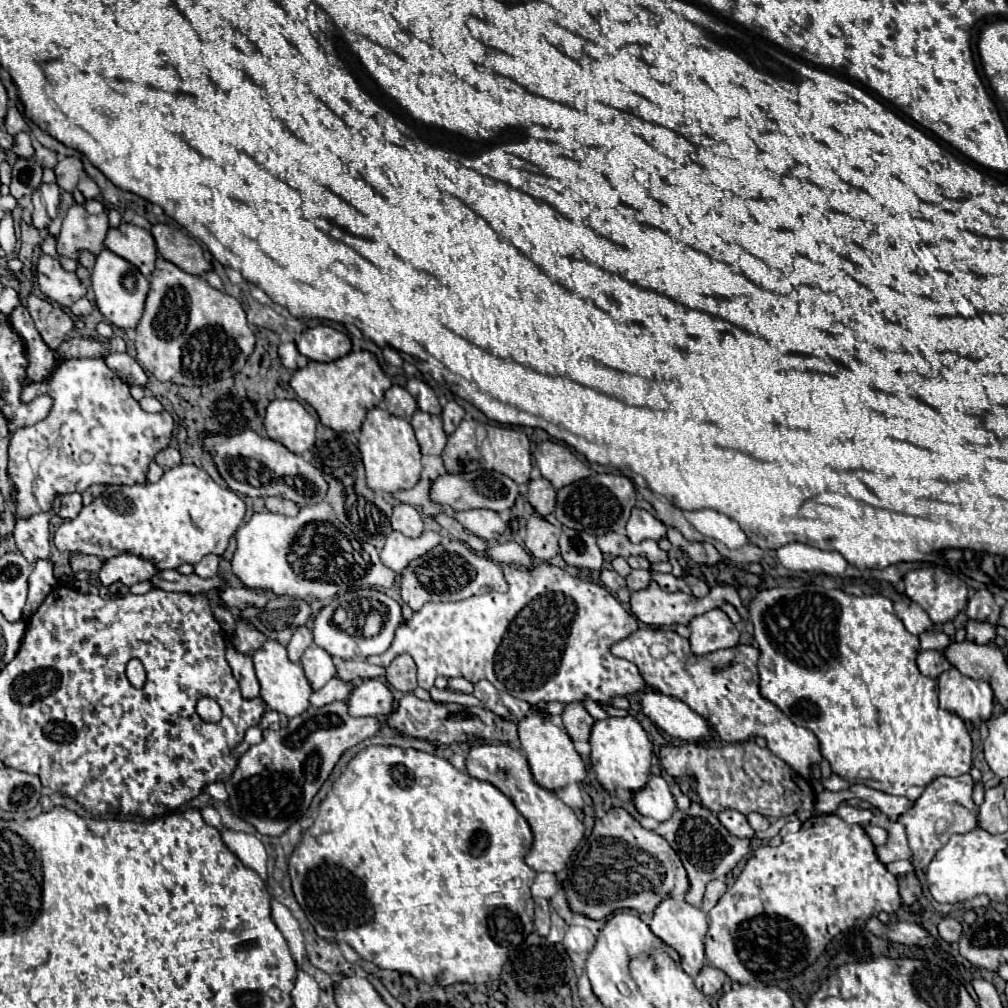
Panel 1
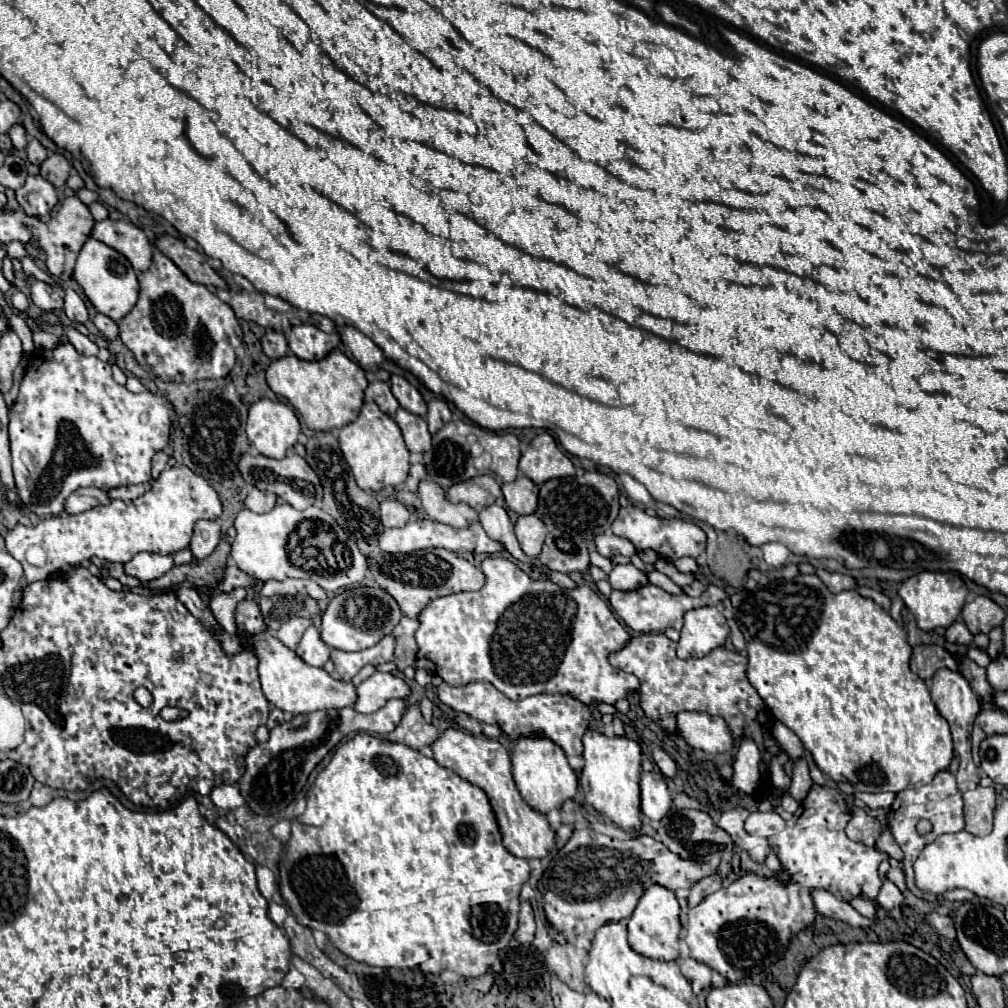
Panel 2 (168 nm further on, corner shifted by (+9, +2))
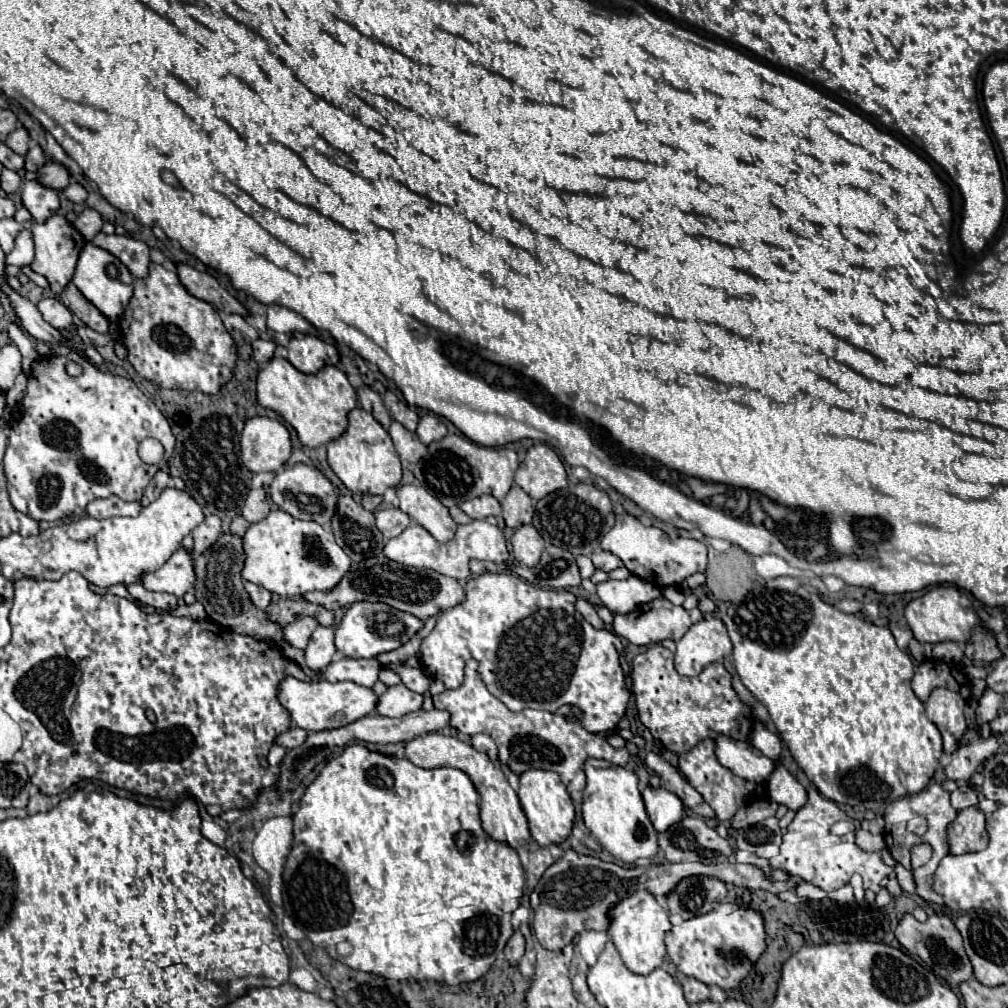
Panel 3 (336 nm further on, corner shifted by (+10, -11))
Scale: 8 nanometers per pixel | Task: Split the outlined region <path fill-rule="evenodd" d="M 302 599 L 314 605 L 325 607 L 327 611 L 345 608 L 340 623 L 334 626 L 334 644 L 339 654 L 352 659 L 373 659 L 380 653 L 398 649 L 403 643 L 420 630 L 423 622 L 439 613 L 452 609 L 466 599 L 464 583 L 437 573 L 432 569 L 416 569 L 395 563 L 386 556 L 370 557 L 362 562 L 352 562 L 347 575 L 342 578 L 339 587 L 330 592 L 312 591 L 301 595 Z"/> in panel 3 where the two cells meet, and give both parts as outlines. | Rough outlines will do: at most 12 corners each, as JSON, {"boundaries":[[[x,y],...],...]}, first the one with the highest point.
{"boundaries":[[[386,556],[352,562],[327,611],[381,602],[421,622],[466,599],[464,583]],[[381,602],[345,607],[339,654],[373,659],[398,649],[420,619]]]}

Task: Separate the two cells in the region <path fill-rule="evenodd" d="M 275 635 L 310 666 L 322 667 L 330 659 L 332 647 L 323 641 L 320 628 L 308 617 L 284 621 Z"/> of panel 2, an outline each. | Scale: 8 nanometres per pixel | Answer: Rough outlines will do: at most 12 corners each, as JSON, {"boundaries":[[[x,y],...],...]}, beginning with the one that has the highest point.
{"boundaries":[[[291,618],[282,623],[275,635],[295,651],[303,633],[313,621]],[[320,628],[303,633],[295,653],[306,664],[322,667],[332,647]]]}

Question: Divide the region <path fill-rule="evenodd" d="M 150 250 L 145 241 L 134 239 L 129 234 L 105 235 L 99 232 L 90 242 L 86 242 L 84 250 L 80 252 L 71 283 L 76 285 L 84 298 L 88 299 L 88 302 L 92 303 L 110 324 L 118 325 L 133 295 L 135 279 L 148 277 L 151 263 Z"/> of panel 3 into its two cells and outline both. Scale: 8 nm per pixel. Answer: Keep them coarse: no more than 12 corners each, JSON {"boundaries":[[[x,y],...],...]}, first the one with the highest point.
{"boundaries":[[[99,232],[90,243],[120,259],[135,279],[148,277],[151,249],[129,234]],[[90,242],[71,283],[118,325],[135,278]]]}

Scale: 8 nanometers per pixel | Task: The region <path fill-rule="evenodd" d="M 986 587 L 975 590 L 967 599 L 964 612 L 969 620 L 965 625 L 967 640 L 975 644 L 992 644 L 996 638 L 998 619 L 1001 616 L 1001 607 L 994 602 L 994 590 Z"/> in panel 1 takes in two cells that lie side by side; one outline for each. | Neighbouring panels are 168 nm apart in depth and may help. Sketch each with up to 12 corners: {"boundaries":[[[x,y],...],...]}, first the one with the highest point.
{"boundaries":[[[986,587],[970,594],[967,618],[997,625],[1001,607]],[[972,619],[965,625],[967,640],[994,643],[997,625]]]}

